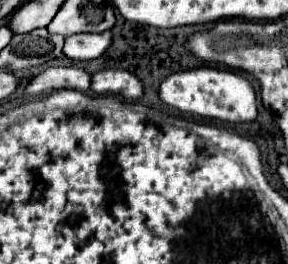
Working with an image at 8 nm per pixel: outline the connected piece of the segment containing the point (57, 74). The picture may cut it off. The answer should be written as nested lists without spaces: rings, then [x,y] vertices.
[[[58,66],[58,68],[48,68],[46,72],[38,74],[28,86],[26,94],[28,96],[38,96],[44,92],[60,90],[60,88],[74,88],[88,92],[90,90],[90,74],[82,68],[76,66]]]

